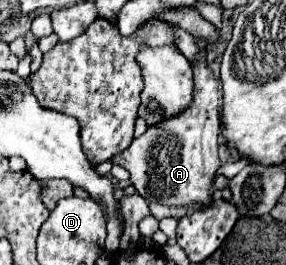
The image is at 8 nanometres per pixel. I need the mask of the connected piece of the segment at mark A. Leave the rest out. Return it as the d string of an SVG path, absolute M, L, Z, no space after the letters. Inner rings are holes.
M197 39L197 43L201 47L201 63L193 65L193 71L195 71L193 105L185 113L147 129L141 137L133 139L133 143L125 151L121 151L119 155L111 159L113 163L123 165L131 173L131 183L135 185L137 193L153 203L163 203L163 205L187 205L187 203L207 205L211 203L211 183L219 169L217 147L219 147L219 127L221 127L221 115L219 115L221 91L219 91L219 83L215 81L215 77L211 75L205 63L205 43L201 39Z

